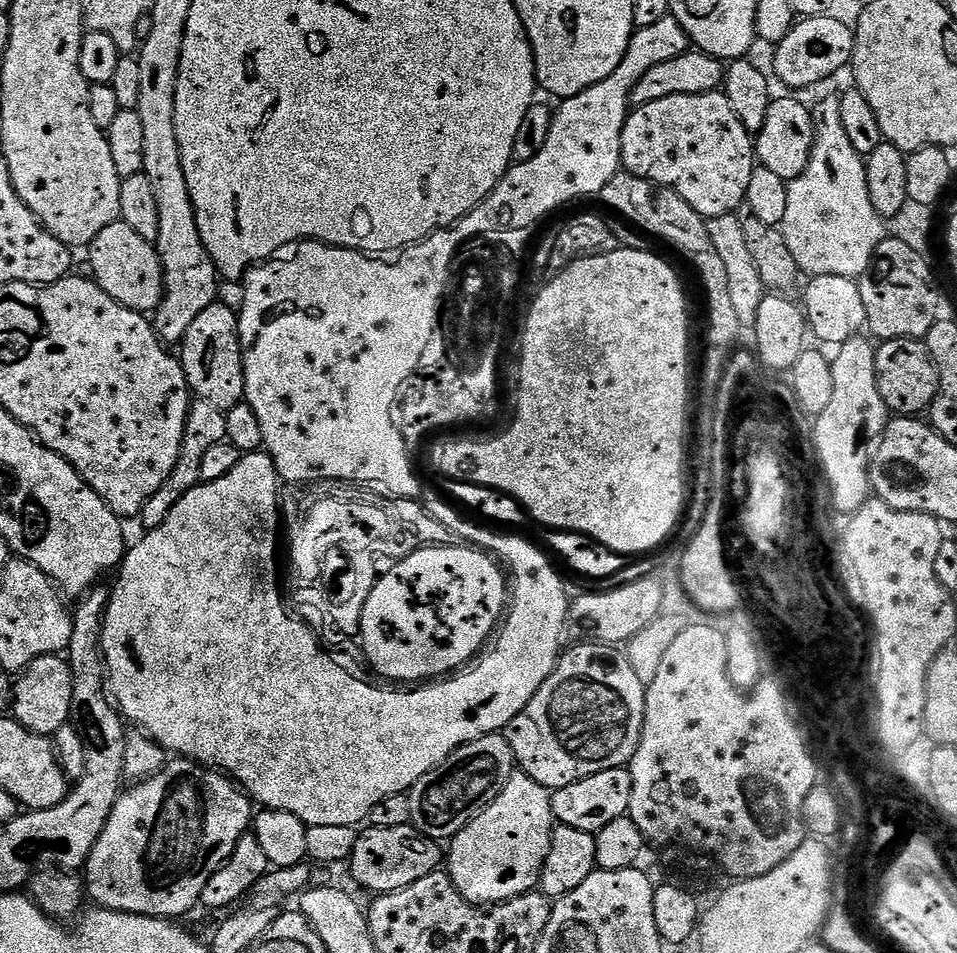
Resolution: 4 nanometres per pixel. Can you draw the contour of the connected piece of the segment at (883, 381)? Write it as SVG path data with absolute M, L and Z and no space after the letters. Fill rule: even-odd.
M920 340L883 341L876 349L876 373L878 394L882 394L882 402L886 402L889 413L900 418L916 418L931 409L938 390L938 370L927 343Z

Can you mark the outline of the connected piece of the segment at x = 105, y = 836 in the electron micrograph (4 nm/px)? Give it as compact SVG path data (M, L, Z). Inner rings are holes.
M172 758L164 765L158 774L154 774L149 780L141 780L131 785L132 789L121 791L120 797L116 799L114 810L94 846L94 850L88 856L88 862L82 869L82 879L86 885L86 896L93 905L101 908L109 908L115 912L129 912L130 914L142 914L143 916L163 916L165 918L180 918L191 910L195 904L201 903L206 882L225 864L234 854L238 842L249 831L254 820L254 804L247 792L232 779L231 776L207 764L201 764L187 758Z

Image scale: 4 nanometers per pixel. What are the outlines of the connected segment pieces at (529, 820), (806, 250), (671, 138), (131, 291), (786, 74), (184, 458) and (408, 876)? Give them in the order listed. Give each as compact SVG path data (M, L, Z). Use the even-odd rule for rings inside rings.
M513 771L498 798L452 837L452 849L446 852L446 871L462 898L472 904L491 906L518 898L539 885L553 827L549 789L524 772Z
M828 98L826 102L813 106L811 110L814 146L806 170L802 170L798 178L788 181L786 218L782 231L786 238L786 246L790 246L790 254L794 254L794 262L798 262L805 277L841 276L856 280L871 266L878 246L885 240L886 220L878 214L878 210L874 210L874 202L870 202L870 190L866 186L865 157L858 155L854 146L850 146L850 137L842 127L839 99Z
M720 90L706 94L674 94L670 98L658 98L658 102L633 107L624 121L620 163L625 172L674 189L707 221L739 213L745 207L750 174L758 167L753 133L738 122L738 114L734 114Z
M123 222L106 226L90 246L92 252L92 272L96 284L114 302L126 306L135 312L155 313L160 299L164 297L164 268L160 264L160 255L151 240L142 238L135 230L130 230Z
M836 14L827 16L806 16L797 19L790 34L782 38L780 44L775 45L772 56L771 71L785 84L785 89L795 90L800 87L813 85L822 78L836 73L837 69L852 63L852 51L856 34L851 23L839 20Z
M193 399L189 403L178 462L174 466L174 470L170 470L170 478L166 478L166 482L162 482L162 486L158 486L158 494L154 494L154 498L150 498L150 502L146 502L146 506L141 510L138 517L138 523L142 526L141 529L151 530L159 526L170 514L170 510L174 510L176 503L190 489L201 483L202 457L206 455L206 450L210 450L210 446L218 446L218 442L228 439L224 414L222 410L218 410L218 406L205 400Z
M411 824L377 828L368 826L363 831L357 835L356 845L350 857L352 880L364 888L369 888L372 894L402 890L418 882L418 878L426 878L426 874L435 872L441 867L441 845L413 828Z

